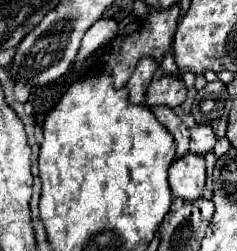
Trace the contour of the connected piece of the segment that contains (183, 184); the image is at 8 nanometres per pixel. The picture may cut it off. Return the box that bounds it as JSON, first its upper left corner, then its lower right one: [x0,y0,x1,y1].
[168,152,206,200]

